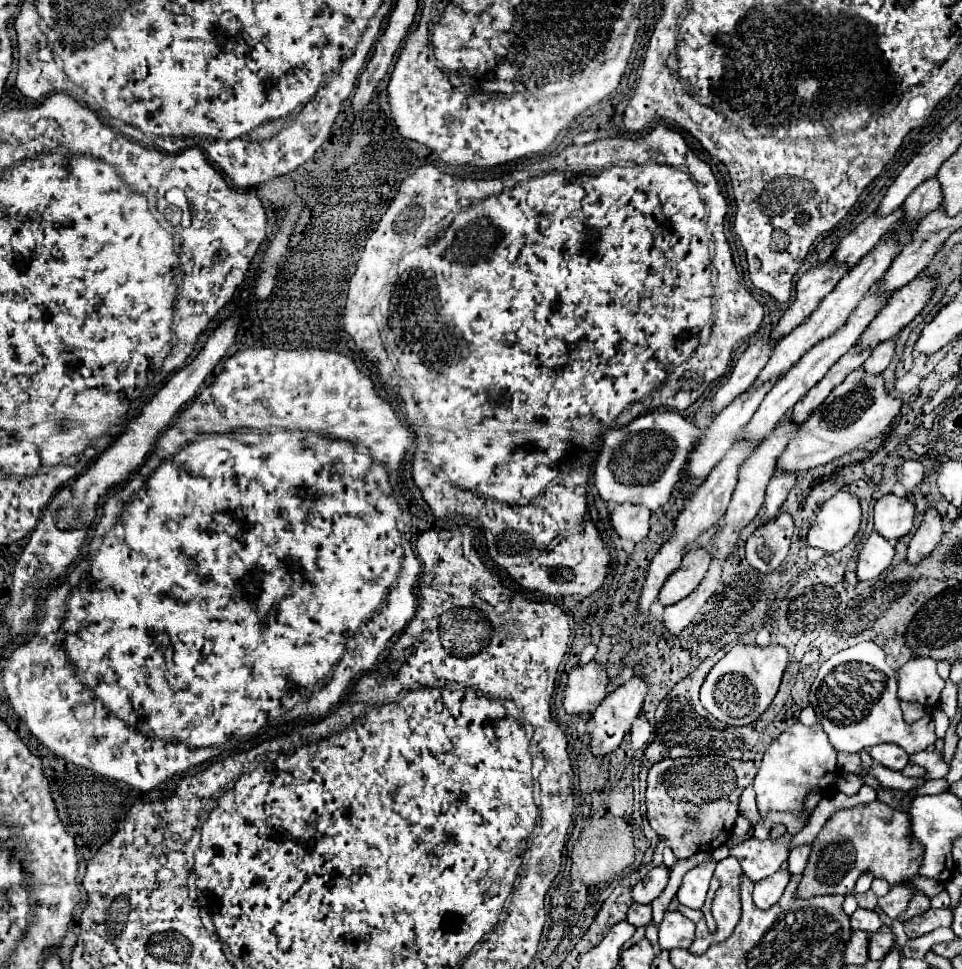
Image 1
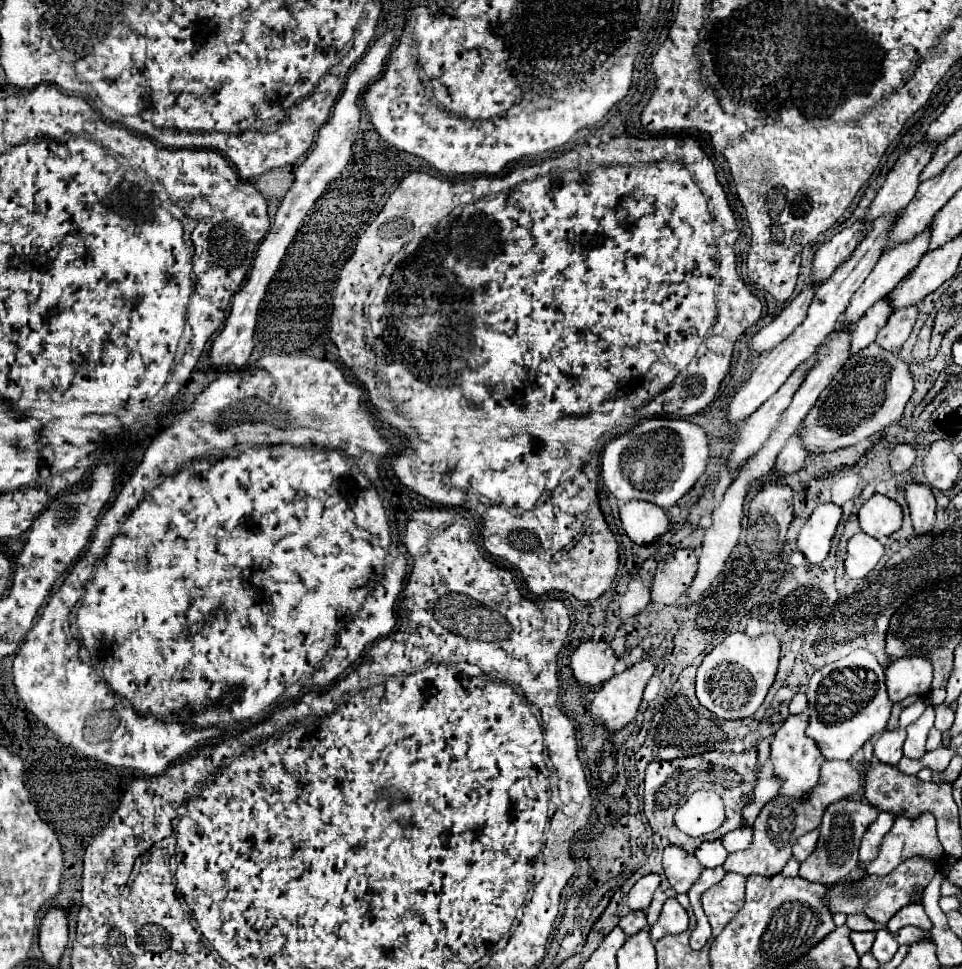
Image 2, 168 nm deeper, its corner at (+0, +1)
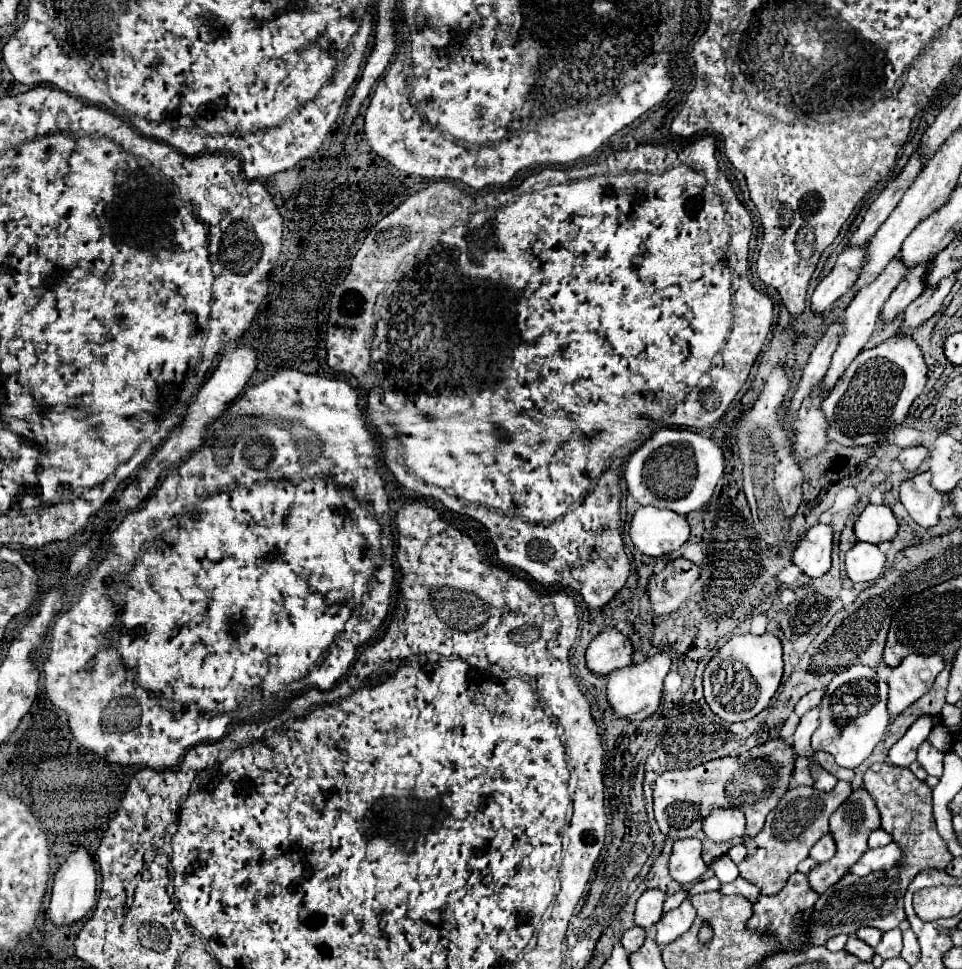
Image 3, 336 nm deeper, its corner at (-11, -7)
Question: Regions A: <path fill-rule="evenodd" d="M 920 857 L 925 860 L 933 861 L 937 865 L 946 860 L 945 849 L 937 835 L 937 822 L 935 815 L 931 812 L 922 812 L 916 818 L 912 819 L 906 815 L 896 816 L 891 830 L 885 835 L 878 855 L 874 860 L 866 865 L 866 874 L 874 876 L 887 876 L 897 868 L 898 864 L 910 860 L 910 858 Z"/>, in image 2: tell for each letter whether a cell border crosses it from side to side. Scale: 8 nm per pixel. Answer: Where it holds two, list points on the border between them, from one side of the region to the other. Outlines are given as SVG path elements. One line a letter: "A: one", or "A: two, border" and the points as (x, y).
A: one

